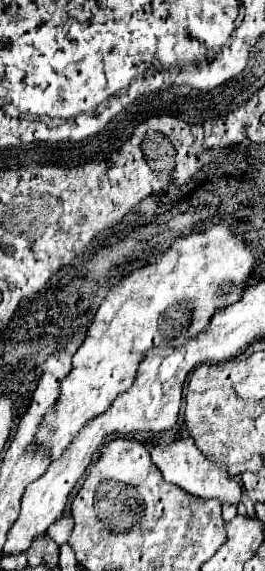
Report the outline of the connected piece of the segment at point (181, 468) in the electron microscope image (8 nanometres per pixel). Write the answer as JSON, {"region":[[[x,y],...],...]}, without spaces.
{"region":[[[178,437],[168,445],[152,445],[150,453],[152,453],[154,463],[162,471],[164,479],[170,483],[176,483],[186,493],[190,493],[194,497],[202,497],[202,499],[216,499],[216,501],[220,501],[220,505],[226,505],[226,503],[230,503],[234,507],[240,505],[240,501],[242,501],[240,485],[234,479],[230,479],[222,469],[216,469],[206,459],[206,455],[194,445],[192,437]]]}

